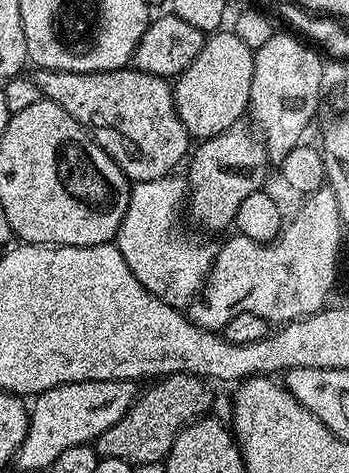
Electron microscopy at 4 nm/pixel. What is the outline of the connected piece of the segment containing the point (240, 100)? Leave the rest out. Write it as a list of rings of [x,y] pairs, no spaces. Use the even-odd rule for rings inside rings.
[[[215,31],[204,40],[193,63],[173,85],[175,110],[188,134],[195,139],[221,135],[244,120],[251,103],[254,52],[233,31]]]

